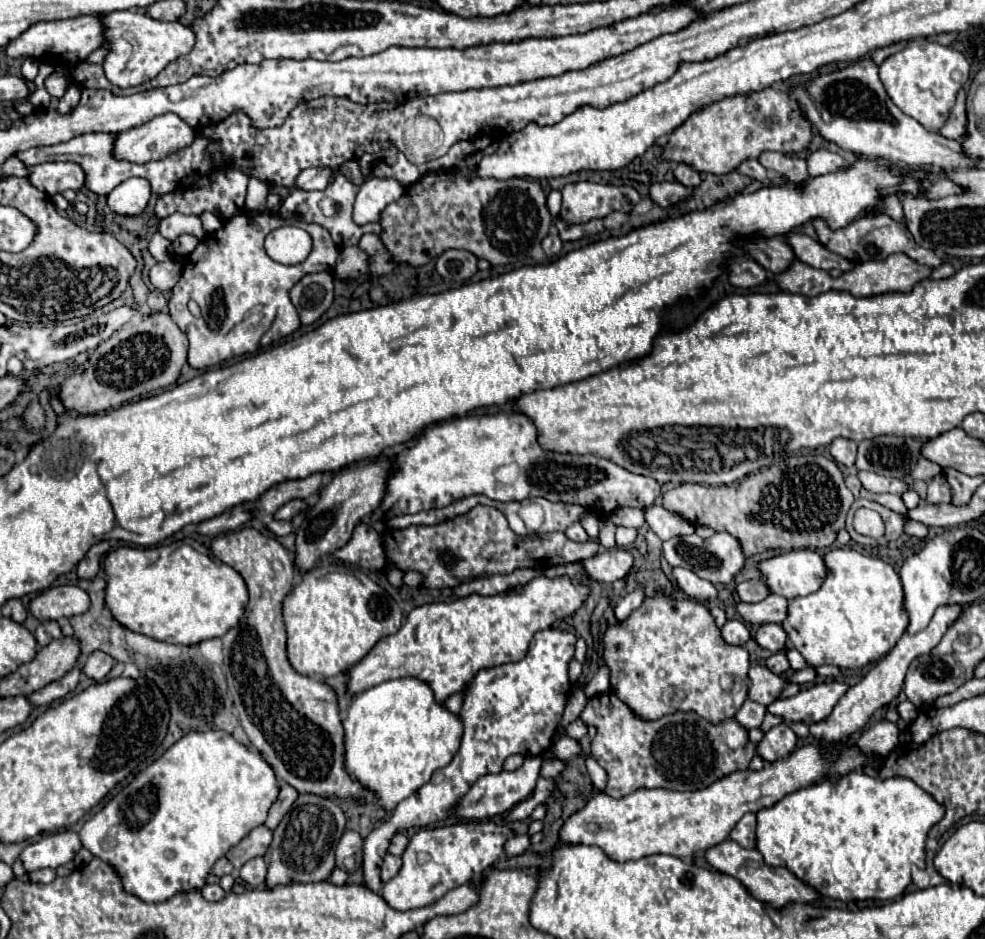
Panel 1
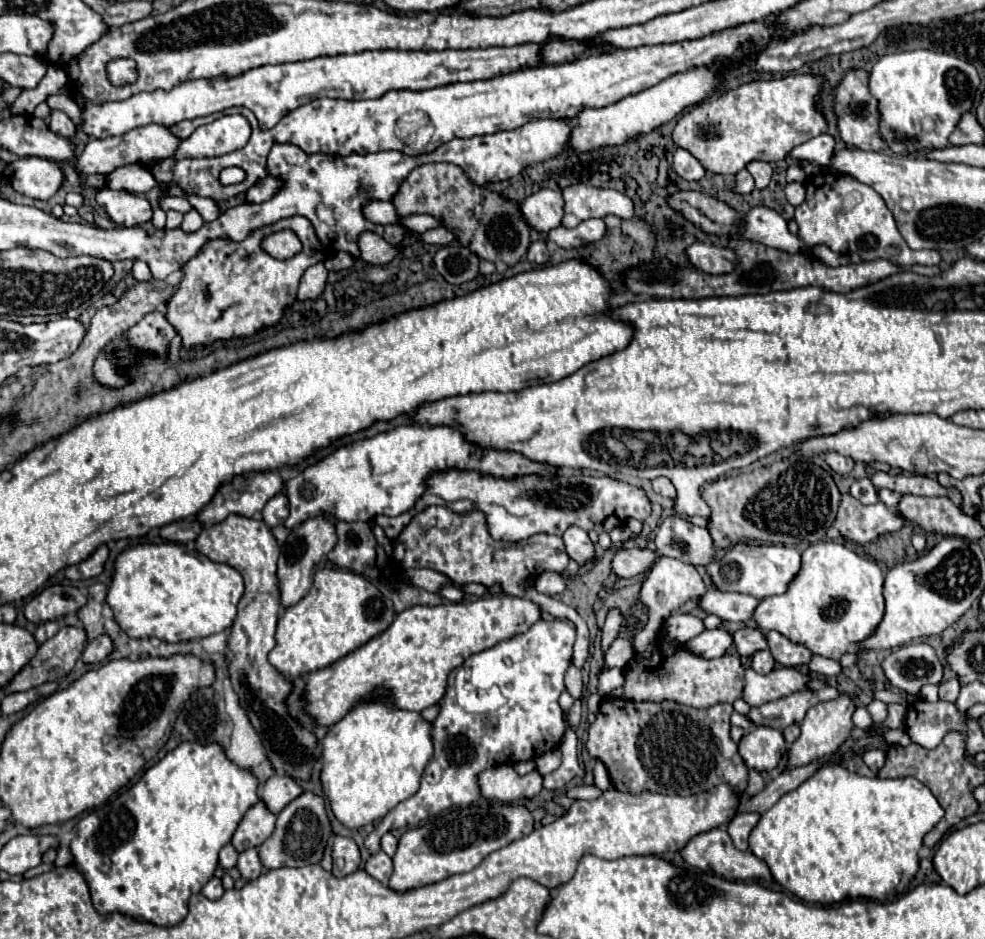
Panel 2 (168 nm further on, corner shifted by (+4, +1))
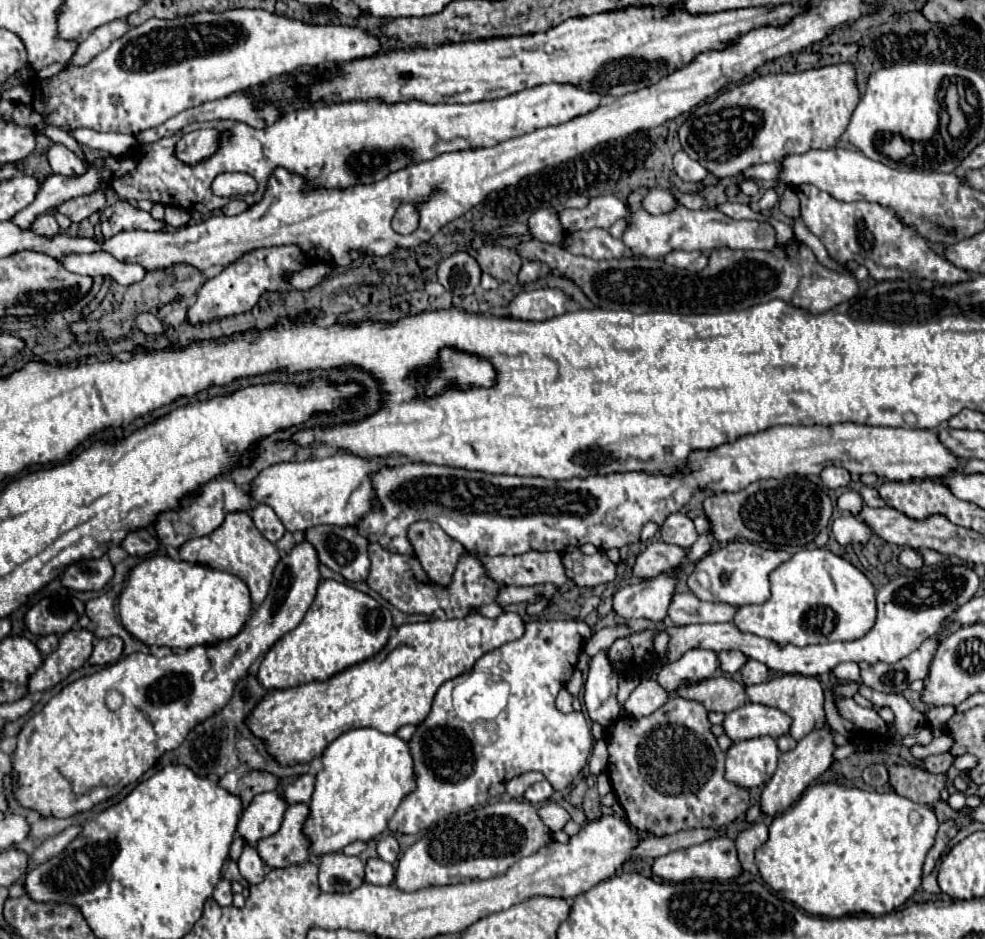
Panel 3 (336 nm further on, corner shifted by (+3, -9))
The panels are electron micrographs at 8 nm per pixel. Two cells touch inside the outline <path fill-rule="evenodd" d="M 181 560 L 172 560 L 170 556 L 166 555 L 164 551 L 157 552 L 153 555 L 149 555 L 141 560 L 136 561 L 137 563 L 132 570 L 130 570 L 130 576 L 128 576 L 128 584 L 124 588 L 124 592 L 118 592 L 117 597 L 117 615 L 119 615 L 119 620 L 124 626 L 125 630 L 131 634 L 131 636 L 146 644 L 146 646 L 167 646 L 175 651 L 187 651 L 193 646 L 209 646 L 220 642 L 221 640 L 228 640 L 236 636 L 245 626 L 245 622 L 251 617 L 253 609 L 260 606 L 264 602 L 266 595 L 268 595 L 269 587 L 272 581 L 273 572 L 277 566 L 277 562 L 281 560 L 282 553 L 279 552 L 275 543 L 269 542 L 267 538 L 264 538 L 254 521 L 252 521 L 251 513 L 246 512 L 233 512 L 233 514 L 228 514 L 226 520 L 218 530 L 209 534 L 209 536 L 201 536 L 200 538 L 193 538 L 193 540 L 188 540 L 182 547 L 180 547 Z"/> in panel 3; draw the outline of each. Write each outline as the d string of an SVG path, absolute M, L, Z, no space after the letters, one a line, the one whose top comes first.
M246 512L228 514L218 530L209 536L188 540L180 547L179 555L181 560L185 560L185 562L203 564L238 576L248 585L254 608L260 606L268 595L273 572L282 557L282 553L279 552L275 543L269 542L267 538L262 536L252 521L251 513Z
M164 551L149 555L137 563L128 576L124 592L118 592L117 615L125 630L146 646L167 646L187 651L193 646L209 646L236 636L254 609L248 585L238 576L203 564L172 560Z

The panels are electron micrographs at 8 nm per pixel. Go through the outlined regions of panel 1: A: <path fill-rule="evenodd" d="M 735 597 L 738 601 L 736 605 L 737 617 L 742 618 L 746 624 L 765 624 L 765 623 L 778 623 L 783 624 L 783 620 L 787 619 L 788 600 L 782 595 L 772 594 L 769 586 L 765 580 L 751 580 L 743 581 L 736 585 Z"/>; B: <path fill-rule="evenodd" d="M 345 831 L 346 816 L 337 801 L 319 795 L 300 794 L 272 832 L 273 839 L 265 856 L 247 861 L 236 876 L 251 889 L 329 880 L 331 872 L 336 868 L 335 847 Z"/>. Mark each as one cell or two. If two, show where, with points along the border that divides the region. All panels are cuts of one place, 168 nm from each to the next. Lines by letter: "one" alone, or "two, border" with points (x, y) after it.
A: two, border (772, 594), (754, 603), (738, 601)
B: two, border (264, 856), (263, 859), (267, 868), (265, 886)

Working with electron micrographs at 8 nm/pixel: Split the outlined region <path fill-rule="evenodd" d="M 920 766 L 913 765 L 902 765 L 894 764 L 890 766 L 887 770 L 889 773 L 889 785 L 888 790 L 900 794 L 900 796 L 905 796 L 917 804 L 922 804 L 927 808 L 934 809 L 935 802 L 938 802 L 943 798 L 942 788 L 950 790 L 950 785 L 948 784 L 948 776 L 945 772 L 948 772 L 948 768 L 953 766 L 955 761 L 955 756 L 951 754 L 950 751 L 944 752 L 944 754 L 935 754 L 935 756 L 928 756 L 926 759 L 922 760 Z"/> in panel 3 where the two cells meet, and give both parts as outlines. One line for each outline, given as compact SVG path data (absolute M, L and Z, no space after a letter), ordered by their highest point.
M950 751L944 752L944 754L935 754L935 756L928 756L926 759L922 760L922 766L931 774L941 774L948 772L948 768L953 766L955 761L955 756L951 754Z
M894 764L889 773L888 790L905 796L917 804L934 809L935 802L943 798L942 788L950 790L946 773L931 774L922 765Z

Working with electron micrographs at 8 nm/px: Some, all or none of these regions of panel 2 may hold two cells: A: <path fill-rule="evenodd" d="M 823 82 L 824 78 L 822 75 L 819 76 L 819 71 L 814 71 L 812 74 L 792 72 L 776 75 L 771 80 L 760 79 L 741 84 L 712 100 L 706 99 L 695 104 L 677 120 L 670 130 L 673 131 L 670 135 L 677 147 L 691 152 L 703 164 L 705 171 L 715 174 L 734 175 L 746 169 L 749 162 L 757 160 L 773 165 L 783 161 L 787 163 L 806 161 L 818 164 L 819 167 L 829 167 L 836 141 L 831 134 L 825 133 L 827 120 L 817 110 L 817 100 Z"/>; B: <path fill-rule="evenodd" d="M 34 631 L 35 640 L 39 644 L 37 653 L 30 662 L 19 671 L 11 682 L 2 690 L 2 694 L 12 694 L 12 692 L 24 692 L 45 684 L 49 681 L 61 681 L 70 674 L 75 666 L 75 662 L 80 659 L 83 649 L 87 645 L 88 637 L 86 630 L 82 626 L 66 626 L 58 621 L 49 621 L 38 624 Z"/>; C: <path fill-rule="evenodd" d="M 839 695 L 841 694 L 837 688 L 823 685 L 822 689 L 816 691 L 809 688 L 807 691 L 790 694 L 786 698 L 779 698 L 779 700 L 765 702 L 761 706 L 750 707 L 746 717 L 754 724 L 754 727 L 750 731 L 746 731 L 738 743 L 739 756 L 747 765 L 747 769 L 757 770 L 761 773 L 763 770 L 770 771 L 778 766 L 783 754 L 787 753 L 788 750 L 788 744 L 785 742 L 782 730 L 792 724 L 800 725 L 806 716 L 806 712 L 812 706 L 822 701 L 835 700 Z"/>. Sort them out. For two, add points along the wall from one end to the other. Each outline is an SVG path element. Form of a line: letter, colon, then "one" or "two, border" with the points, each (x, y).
A: two, border (824, 133), (819, 133), (796, 145), (785, 156), (785, 160)
B: two, border (61, 623), (56, 632), (39, 645)
C: two, border (754, 727), (760, 724), (781, 730)

